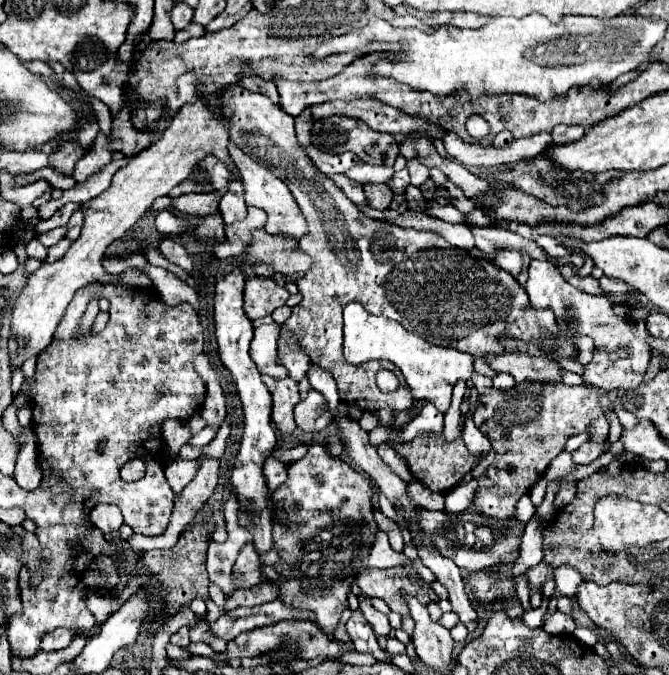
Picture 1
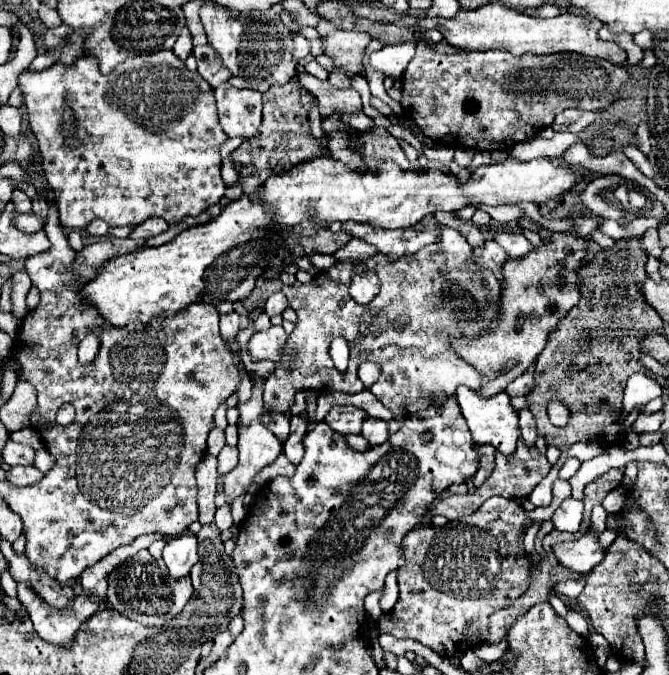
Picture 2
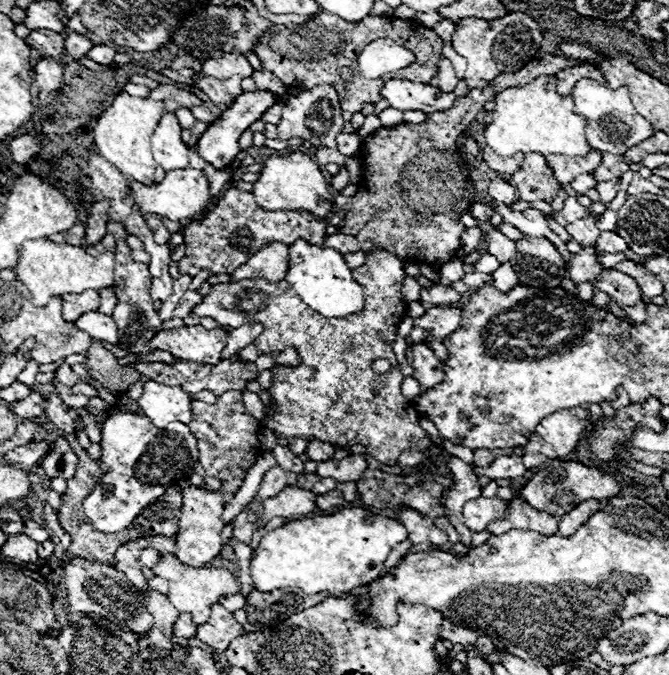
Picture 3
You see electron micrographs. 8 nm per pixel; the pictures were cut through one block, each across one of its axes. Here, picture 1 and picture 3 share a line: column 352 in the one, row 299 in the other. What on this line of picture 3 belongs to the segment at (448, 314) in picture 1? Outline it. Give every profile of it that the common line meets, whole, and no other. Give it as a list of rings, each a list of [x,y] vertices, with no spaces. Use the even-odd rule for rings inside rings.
[[[386,250],[372,252],[366,262],[352,270],[352,276],[360,286],[364,288],[364,310],[350,314],[348,318],[324,318],[322,314],[314,312],[308,304],[304,304],[298,294],[292,290],[292,286],[282,282],[268,282],[266,278],[254,278],[244,282],[226,282],[212,286],[212,292],[204,296],[204,300],[192,310],[198,316],[208,316],[216,320],[224,330],[226,328],[238,328],[242,324],[260,322],[264,326],[264,332],[260,338],[256,338],[256,348],[260,354],[276,354],[282,352],[286,346],[292,346],[298,350],[302,362],[296,368],[284,368],[276,366],[272,368],[272,388],[268,388],[274,402],[280,406],[280,414],[272,416],[268,414],[266,426],[272,432],[284,434],[288,438],[304,438],[304,440],[320,440],[330,442],[334,446],[354,446],[362,444],[376,460],[388,466],[398,466],[398,458],[404,450],[412,452],[424,452],[430,446],[430,440],[426,432],[418,424],[418,412],[412,406],[408,398],[402,396],[400,384],[404,376],[400,374],[396,366],[396,356],[392,352],[392,344],[396,342],[396,328],[408,314],[408,302],[402,296],[402,280],[404,280],[404,264]],[[376,358],[386,358],[392,368],[386,374],[376,374],[372,370],[372,362]]]

